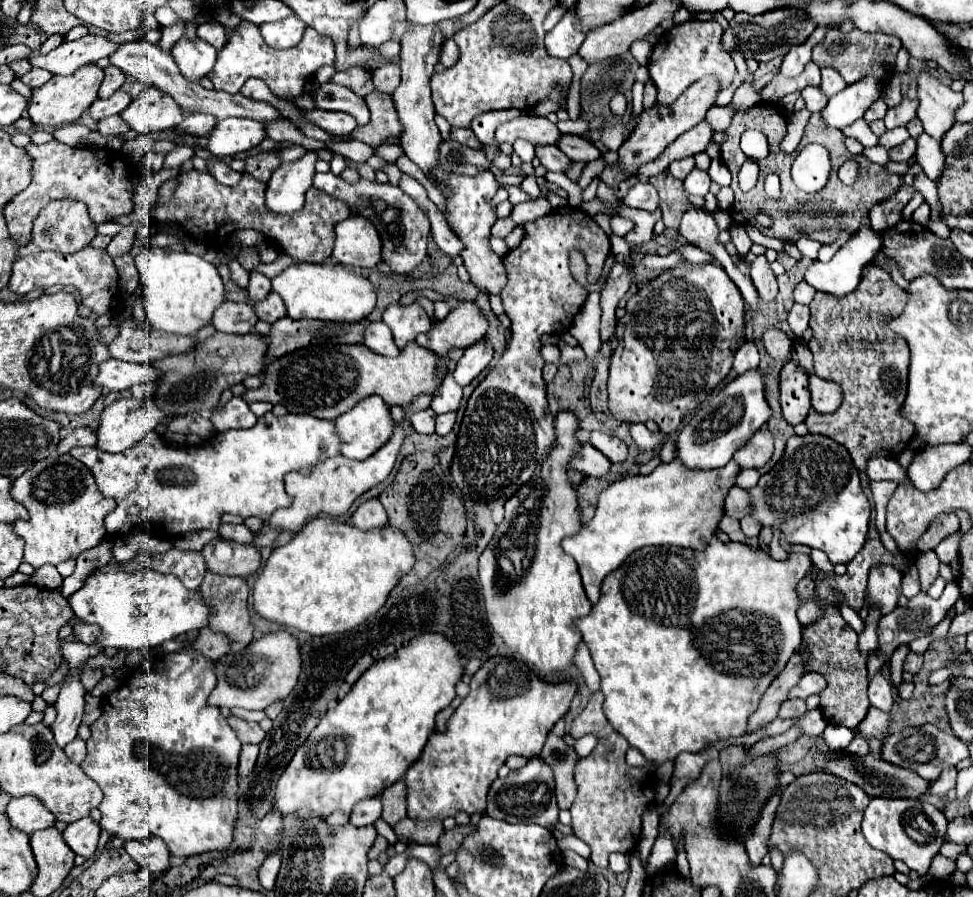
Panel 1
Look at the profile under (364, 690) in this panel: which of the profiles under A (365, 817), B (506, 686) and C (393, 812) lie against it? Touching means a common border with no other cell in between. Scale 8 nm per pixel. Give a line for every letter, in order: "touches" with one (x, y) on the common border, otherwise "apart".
A: touches (362, 800)
B: touches (421, 754)
C: touches (390, 784)

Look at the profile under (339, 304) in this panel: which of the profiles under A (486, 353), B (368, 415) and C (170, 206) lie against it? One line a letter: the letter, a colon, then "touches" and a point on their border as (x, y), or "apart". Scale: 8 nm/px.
A: apart
B: apart
C: touches (312, 262)

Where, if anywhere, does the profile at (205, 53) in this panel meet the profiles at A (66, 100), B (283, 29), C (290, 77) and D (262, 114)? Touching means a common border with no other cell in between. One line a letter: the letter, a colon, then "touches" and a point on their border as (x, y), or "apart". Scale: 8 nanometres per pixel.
A: apart
B: apart
C: touches (213, 65)
D: touches (179, 71)

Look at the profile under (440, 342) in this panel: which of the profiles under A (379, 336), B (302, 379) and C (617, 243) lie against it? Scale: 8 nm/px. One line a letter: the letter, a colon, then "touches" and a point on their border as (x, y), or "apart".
A: apart
B: touches (432, 351)
C: apart

